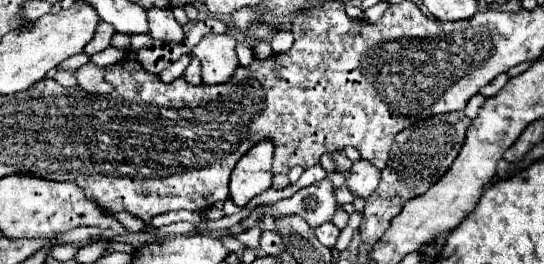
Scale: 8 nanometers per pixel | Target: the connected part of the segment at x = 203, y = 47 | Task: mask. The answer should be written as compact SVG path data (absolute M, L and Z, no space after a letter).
M207 34L191 50L203 66L203 84L215 86L229 82L233 72L239 68L239 58L235 54L235 38L231 34Z

